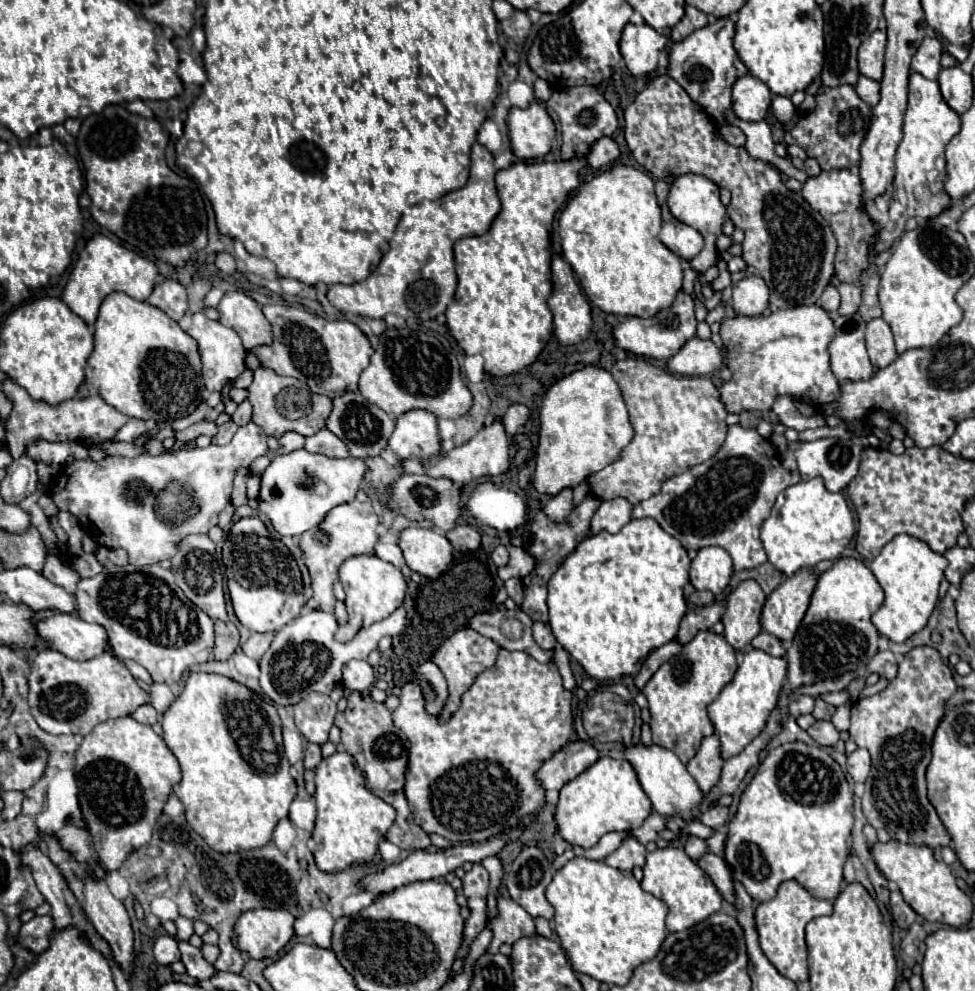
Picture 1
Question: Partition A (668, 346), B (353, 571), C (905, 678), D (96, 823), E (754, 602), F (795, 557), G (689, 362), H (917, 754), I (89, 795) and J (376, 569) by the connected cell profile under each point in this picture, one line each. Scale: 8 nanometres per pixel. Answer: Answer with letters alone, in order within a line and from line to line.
A
B J
C H
D I
E
F
G

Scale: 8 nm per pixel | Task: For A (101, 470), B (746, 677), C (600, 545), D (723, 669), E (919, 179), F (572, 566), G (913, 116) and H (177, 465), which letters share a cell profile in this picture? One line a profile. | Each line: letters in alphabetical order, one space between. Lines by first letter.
A H
B
C F
D
E G

